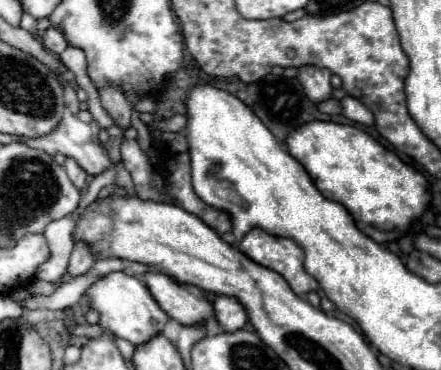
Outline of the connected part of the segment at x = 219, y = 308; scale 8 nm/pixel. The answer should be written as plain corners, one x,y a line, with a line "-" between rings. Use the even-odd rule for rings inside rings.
217,296
213,308
215,308
215,318
225,332
237,332
249,322
243,304
233,296

